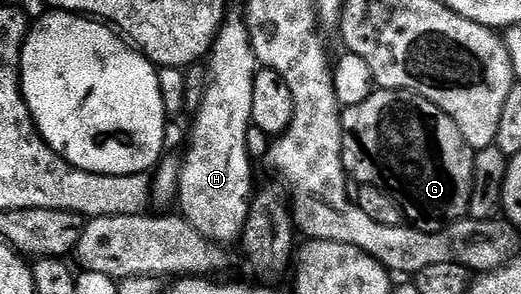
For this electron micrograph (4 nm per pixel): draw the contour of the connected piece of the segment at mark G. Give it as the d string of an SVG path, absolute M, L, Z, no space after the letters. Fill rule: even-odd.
M377 88L370 95L370 99L366 99L366 103L347 106L343 110L340 122L342 123L342 163L345 173L353 182L378 187L390 194L398 203L400 210L403 211L405 222L412 228L421 229L424 233L437 233L469 216L468 208L474 187L474 150L464 141L462 131L456 126L454 119L450 119L450 115L446 115L441 109L434 107L434 103L422 99L417 93L406 93L402 89Z

